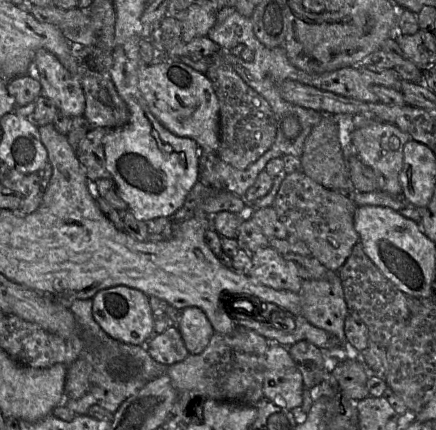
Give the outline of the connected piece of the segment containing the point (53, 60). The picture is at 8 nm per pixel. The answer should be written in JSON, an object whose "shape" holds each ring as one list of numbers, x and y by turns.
{"shape":[[45,49,37,50,28,75,39,80,42,94,48,97,58,110,71,118,84,115,85,95,80,84,81,77,68,71,54,54]]}

